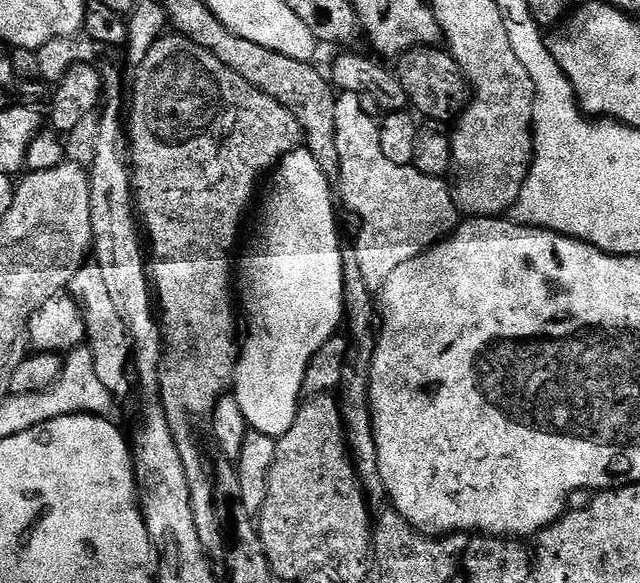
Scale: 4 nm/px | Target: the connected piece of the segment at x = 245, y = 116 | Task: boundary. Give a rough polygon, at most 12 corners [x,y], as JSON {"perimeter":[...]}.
{"perimeter":[[168,33],[129,90],[159,400],[225,554],[195,418],[239,363],[231,249],[297,116]]}

